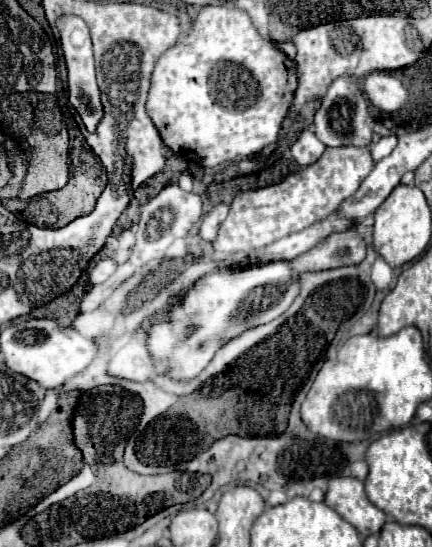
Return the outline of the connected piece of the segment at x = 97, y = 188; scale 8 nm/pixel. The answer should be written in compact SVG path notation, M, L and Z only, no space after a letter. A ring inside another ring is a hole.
M77 130L71 134L71 146L69 146L69 150L71 150L69 152L69 158L71 158L71 164L69 164L69 182L63 188L59 188L59 190L39 194L39 196L35 196L35 198L31 198L27 202L27 206L23 210L23 218L29 224L37 224L39 228L63 228L71 220L89 214L93 210L97 198L101 196L101 190L105 188L105 182L107 182L105 168L101 166L101 162L97 160L97 156L89 150L85 138Z

